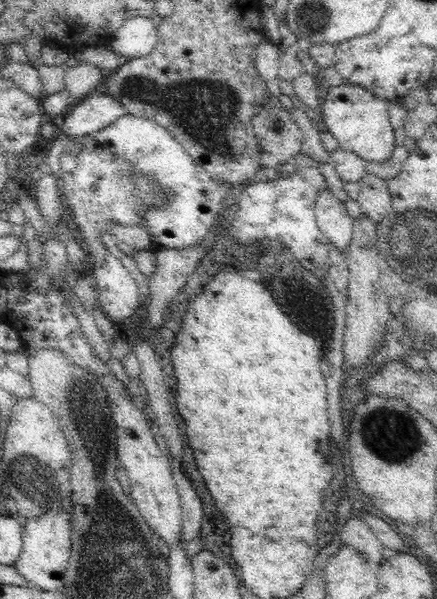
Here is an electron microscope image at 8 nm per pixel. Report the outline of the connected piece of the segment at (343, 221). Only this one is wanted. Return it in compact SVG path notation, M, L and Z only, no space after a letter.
M318 190L314 212L320 232L346 256L354 219L330 190Z

